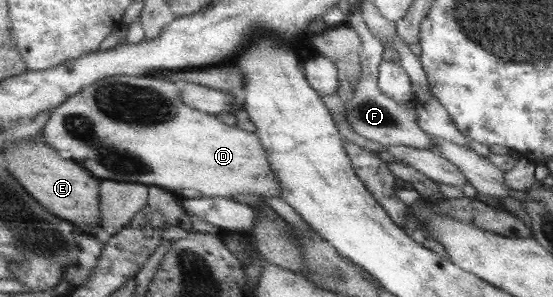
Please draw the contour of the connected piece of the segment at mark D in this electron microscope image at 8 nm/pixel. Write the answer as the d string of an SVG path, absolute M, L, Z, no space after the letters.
M115 75L98 79L50 110L42 128L45 143L68 160L80 163L93 177L118 182L159 185L168 190L195 189L203 197L262 195L278 197L280 183L271 171L267 152L253 133L222 123L180 100L179 85L163 78Z

